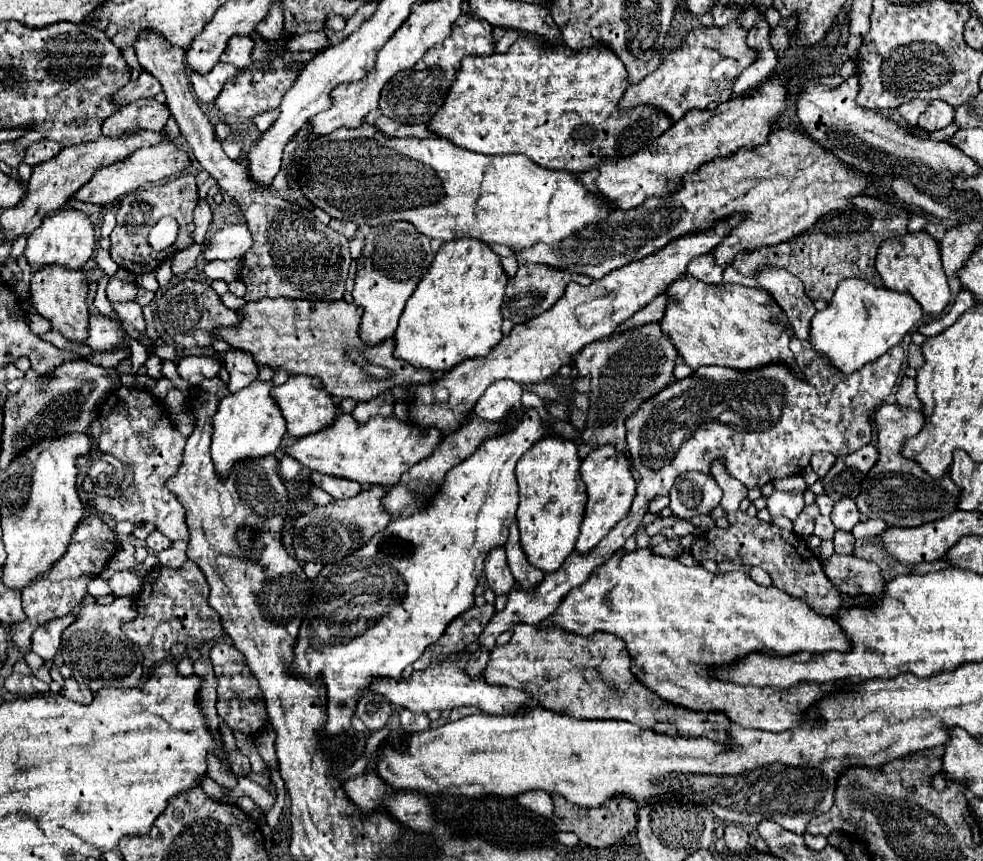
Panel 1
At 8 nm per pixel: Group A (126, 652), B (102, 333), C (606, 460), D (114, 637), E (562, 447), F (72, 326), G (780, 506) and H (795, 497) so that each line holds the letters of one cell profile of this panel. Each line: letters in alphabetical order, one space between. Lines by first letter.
A D
B
C
E
F
G H

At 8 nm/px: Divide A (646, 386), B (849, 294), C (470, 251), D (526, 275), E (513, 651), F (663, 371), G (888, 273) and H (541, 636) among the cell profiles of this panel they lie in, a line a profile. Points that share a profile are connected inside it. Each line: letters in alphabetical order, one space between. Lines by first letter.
A F
B
C
D
E H
G

